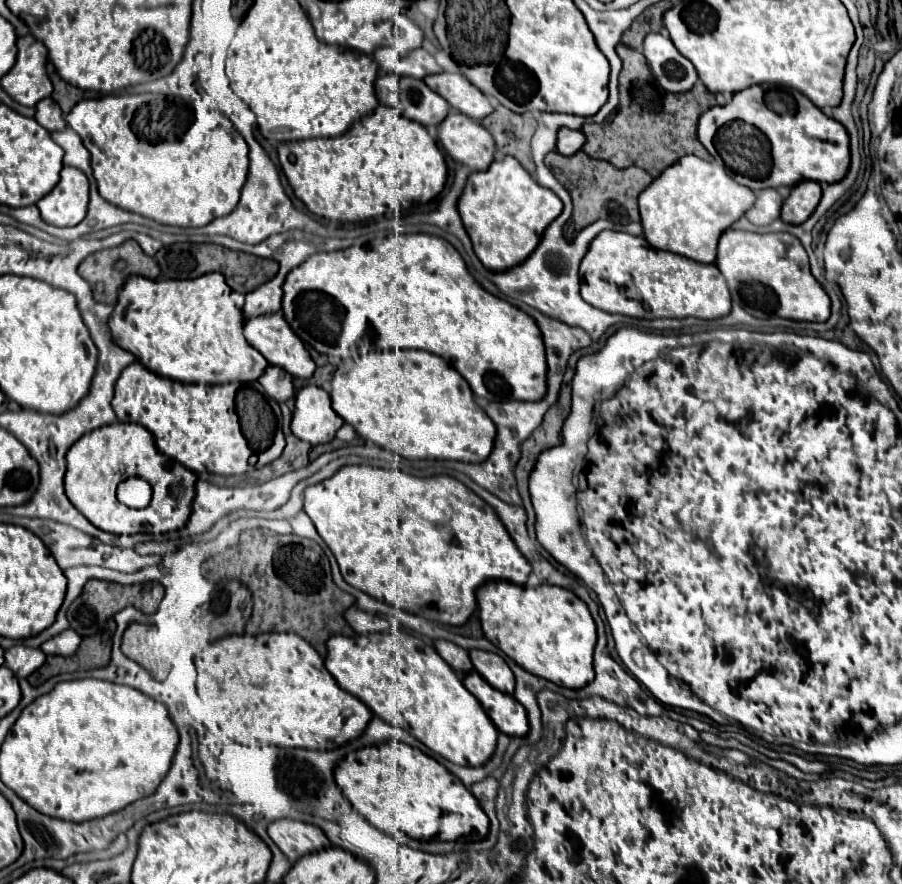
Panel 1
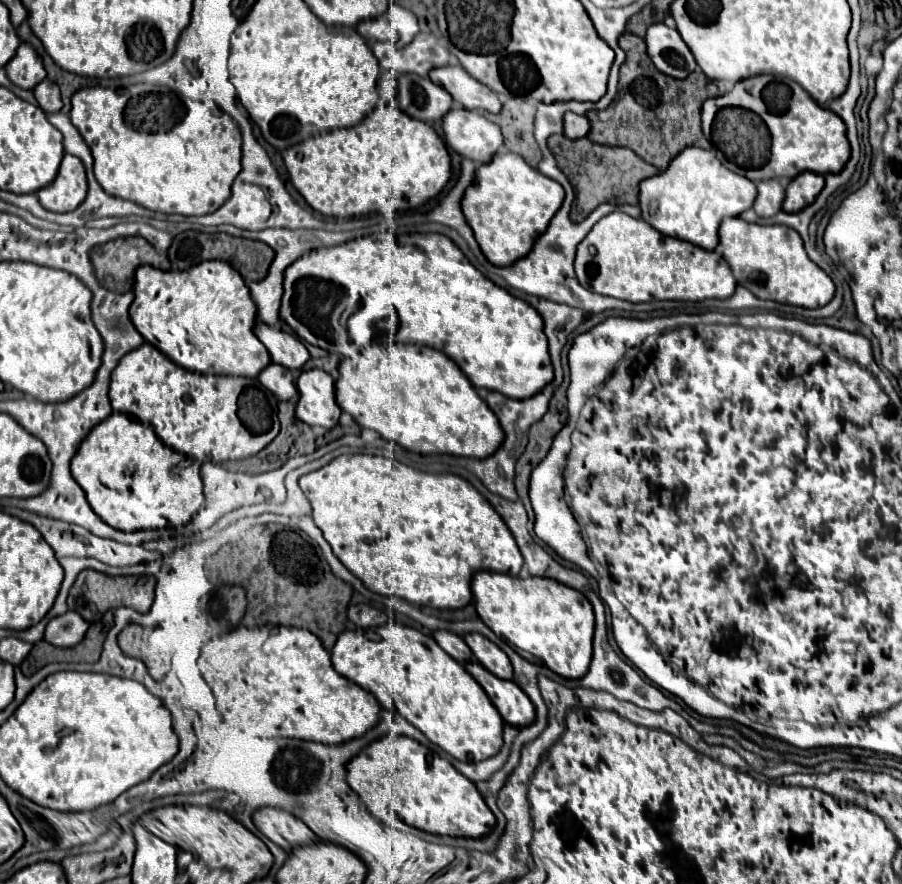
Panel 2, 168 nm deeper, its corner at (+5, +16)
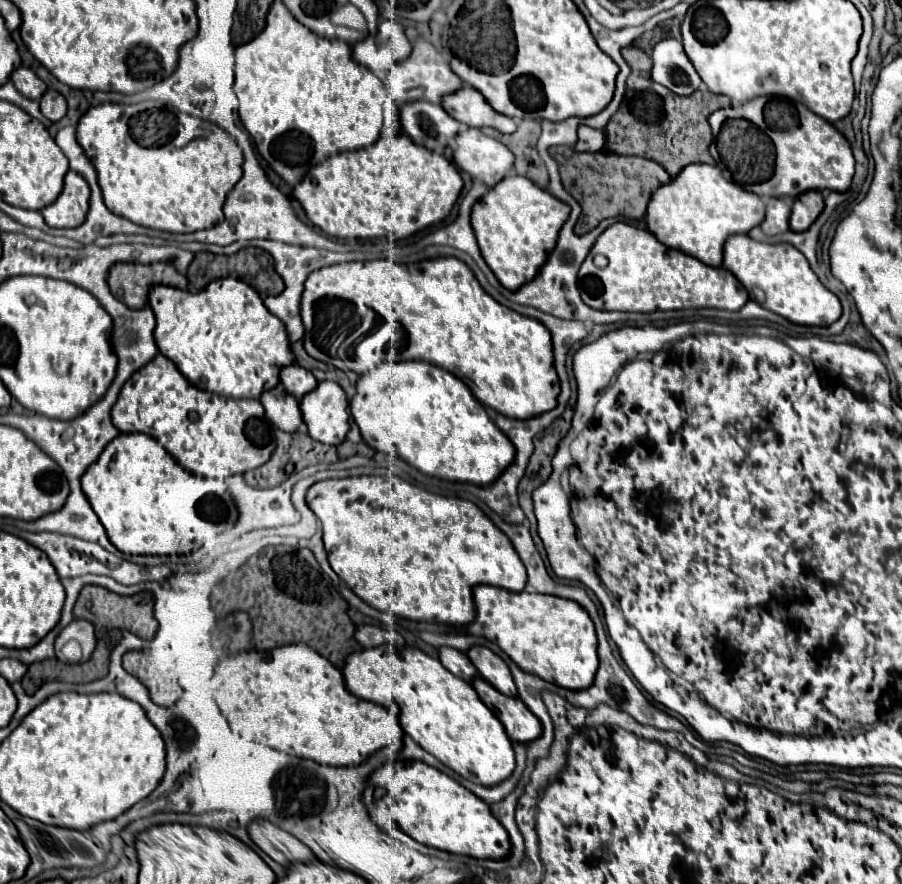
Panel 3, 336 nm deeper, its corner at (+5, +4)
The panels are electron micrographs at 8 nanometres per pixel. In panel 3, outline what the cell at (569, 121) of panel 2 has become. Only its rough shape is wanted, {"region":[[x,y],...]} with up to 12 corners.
{"region":[[590,126],[578,128],[576,152],[604,148],[604,132]]}

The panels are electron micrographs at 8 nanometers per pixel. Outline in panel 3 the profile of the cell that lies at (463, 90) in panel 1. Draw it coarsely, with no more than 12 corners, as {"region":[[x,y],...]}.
{"region":[[474,88],[444,96],[442,108],[466,126],[516,130]]}

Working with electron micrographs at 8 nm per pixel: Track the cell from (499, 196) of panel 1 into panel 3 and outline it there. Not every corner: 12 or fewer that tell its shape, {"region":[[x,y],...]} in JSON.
{"region":[[506,176],[474,204],[482,258],[520,288],[554,250],[566,202]]}

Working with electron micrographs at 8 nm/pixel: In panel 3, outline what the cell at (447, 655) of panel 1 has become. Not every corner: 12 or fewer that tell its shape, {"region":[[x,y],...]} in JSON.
{"region":[[440,648],[440,662],[466,682],[478,676],[474,664],[460,650]]}

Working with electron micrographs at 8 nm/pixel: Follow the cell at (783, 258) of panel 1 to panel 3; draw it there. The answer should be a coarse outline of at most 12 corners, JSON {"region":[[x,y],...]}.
{"region":[[746,234],[724,244],[722,266],[750,300],[794,324],[842,314],[792,244]]}

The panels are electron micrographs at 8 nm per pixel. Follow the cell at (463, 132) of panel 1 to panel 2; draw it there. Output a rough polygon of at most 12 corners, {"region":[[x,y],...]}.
{"region":[[460,106],[444,116],[446,144],[488,164],[504,144],[480,112]]}

